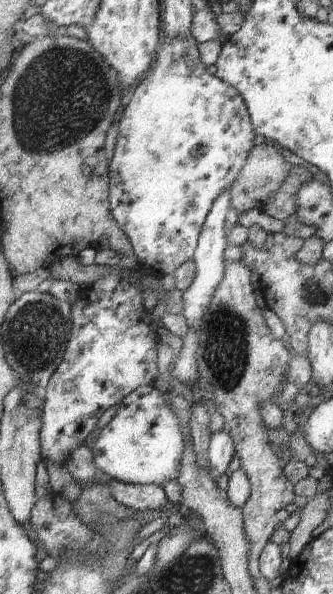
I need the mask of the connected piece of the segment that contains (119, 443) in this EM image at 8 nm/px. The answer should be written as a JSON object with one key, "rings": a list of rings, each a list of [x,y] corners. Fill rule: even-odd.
{"rings":[[[144,385],[126,395],[116,409],[114,419],[95,434],[96,443],[91,450],[99,472],[126,484],[163,485],[166,481],[178,479],[178,469],[185,449],[185,437],[180,429],[180,421],[174,417],[172,409],[166,405],[163,393],[153,385]]]}

